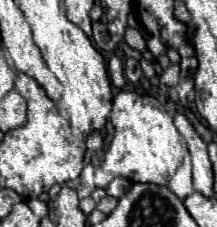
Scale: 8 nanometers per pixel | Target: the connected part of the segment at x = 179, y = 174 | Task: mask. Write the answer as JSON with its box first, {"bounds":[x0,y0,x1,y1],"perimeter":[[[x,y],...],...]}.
{"bounds":[169,138,195,200],"perimeter":[[[181,138],[181,142],[183,142],[183,148],[185,148],[187,156],[183,158],[183,162],[181,162],[179,170],[175,172],[175,176],[169,180],[169,190],[183,200],[183,198],[187,198],[187,194],[193,194],[195,188],[193,188],[193,176],[191,176],[191,156],[187,152],[185,138]]]}

